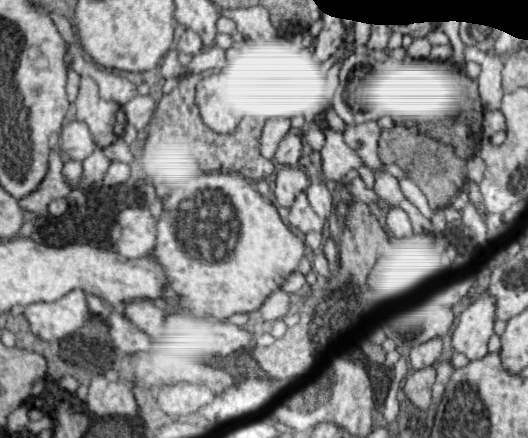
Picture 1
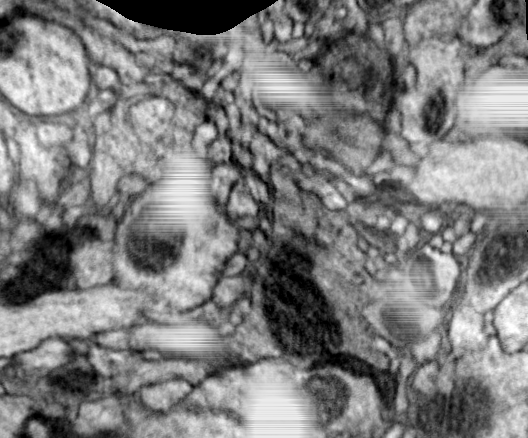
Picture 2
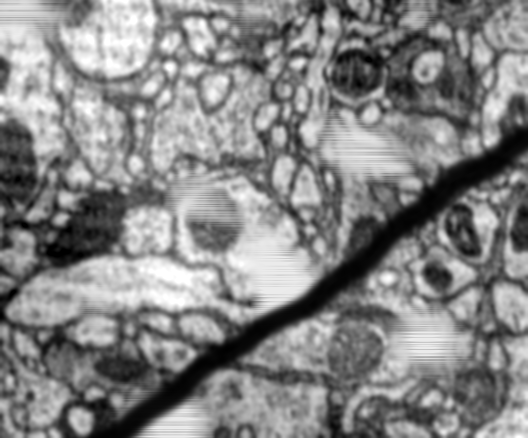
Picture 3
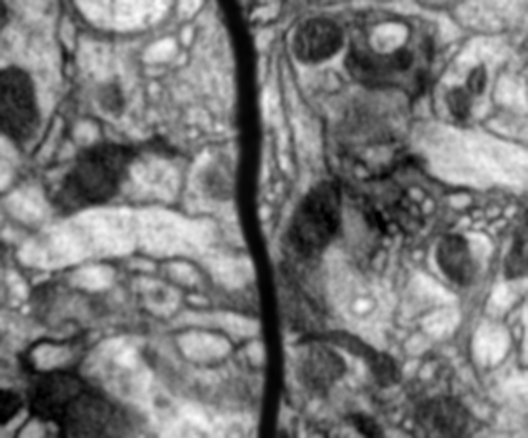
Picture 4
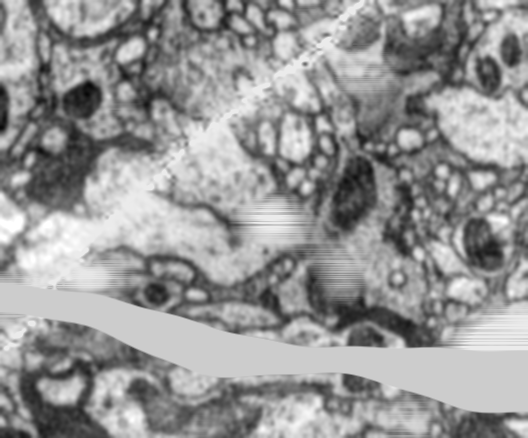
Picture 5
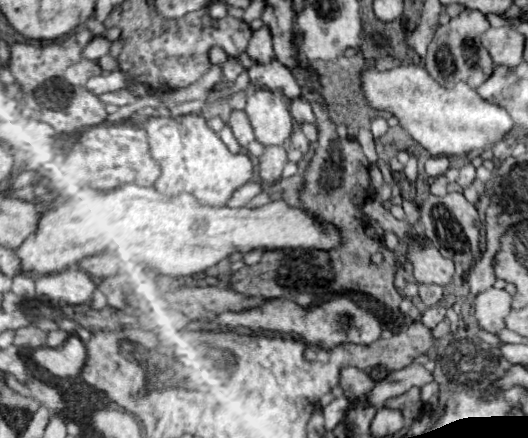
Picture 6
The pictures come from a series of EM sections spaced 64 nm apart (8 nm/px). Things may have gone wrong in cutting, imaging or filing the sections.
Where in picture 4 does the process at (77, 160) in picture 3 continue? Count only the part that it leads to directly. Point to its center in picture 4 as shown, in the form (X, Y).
(86, 132)

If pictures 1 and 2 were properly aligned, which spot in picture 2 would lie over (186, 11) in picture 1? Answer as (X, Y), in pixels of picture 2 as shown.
(95, 49)

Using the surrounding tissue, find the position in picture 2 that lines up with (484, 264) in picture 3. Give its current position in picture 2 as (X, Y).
(444, 307)

